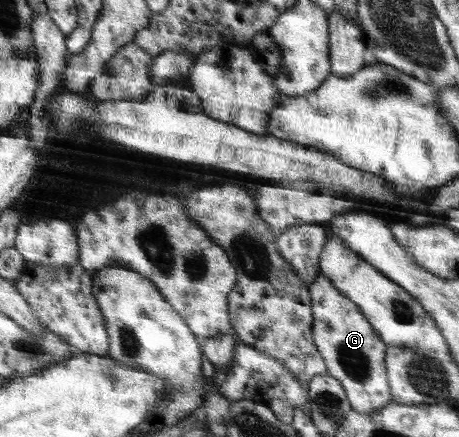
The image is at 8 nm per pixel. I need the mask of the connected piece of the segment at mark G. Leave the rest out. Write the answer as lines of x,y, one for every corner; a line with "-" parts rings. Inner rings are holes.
319,273
317,278
309,284
310,296
313,298
314,312
314,342
317,343
321,357
325,359
328,375
335,377
341,383
350,408
358,413
373,413
385,408
391,403
389,395
389,379
385,375
385,349
387,345
379,338
374,326
362,312
362,309
343,294
327,276

